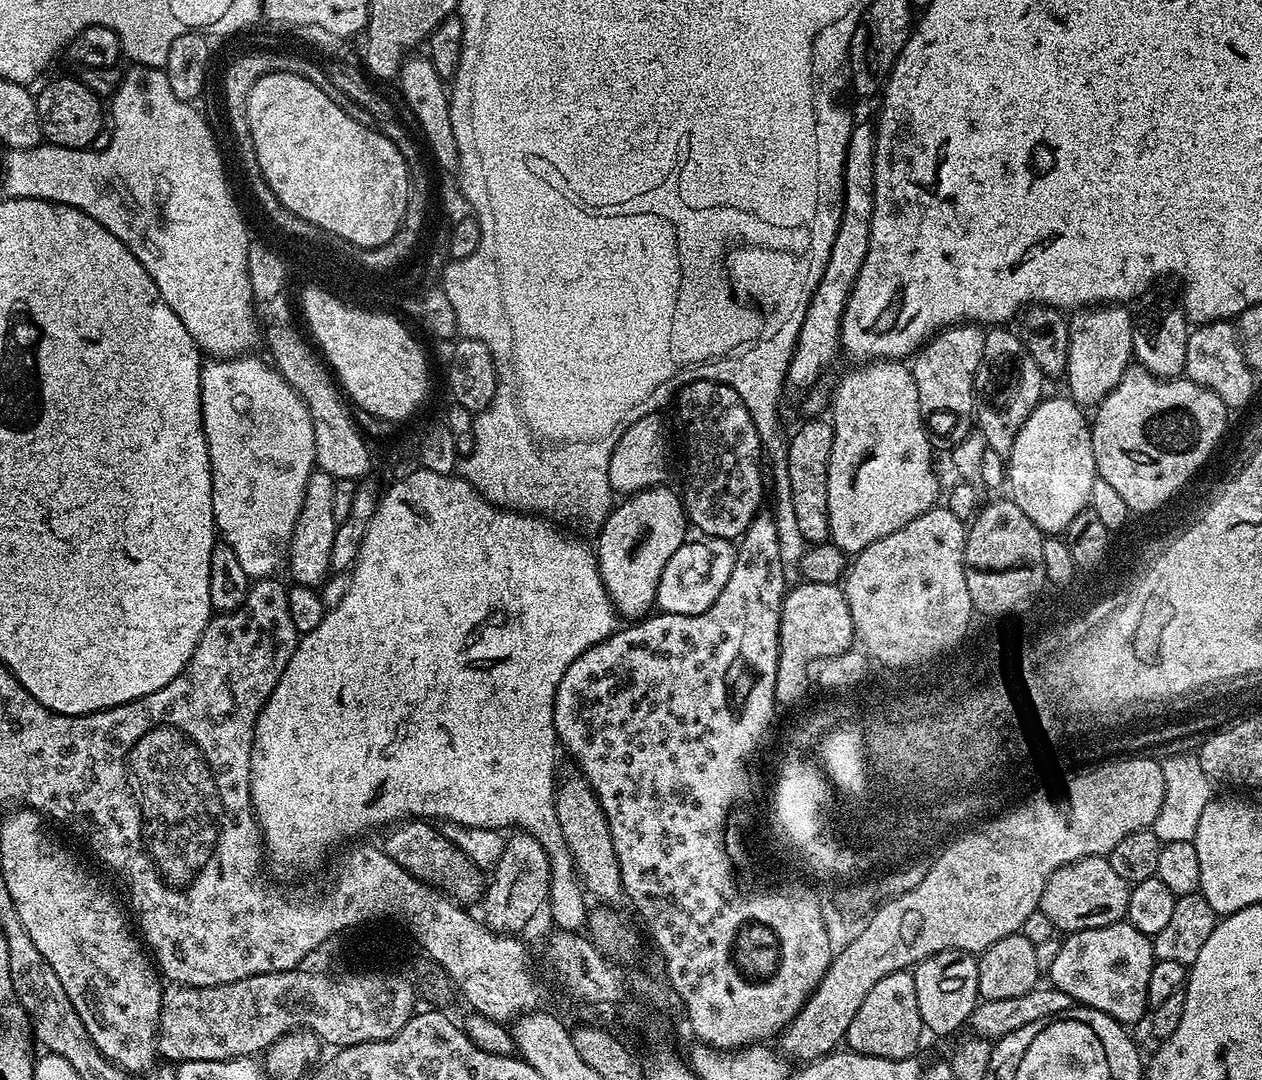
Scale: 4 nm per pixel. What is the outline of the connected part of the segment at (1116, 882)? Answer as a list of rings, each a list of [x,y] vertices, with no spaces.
[[[1087,856],[1050,874],[1038,910],[1050,918],[1053,929],[1061,928],[1061,933],[1071,934],[1121,923],[1127,917],[1131,893],[1131,887],[1114,871],[1108,859]]]

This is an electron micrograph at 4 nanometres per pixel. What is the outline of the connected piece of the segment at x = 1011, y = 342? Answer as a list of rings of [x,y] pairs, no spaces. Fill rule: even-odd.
[[[992,326],[985,331],[982,358],[974,374],[972,391],[972,412],[974,417],[976,416],[975,427],[984,436],[987,448],[1005,458],[1010,454],[1018,430],[1045,395],[1044,383],[1046,383],[1044,371],[1038,366],[1038,362],[1034,362],[1030,350],[1019,335],[1013,329],[1011,332],[1010,329],[1011,327],[1008,326]]]

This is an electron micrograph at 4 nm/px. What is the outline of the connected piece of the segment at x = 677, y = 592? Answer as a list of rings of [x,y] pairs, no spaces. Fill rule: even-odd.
[[[696,539],[700,540],[686,540],[662,570],[656,591],[656,604],[661,611],[691,616],[705,613],[730,580],[730,573],[736,561],[735,545],[726,539]]]

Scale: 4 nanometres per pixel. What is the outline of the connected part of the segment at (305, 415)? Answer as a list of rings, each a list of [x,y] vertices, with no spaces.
[[[237,354],[231,358],[205,359],[200,369],[200,397],[202,398],[202,426],[206,434],[206,446],[210,454],[212,501],[214,502],[216,530],[219,539],[234,550],[242,570],[246,570],[246,574],[253,581],[258,581],[275,577],[277,575],[276,571],[282,568],[285,563],[288,542],[292,539],[292,531],[298,522],[298,514],[302,510],[302,498],[306,494],[306,482],[312,471],[314,471],[316,460],[314,426],[305,400],[280,376],[280,373],[276,371],[271,363],[266,362],[266,364],[263,364],[258,357],[252,355]]]

